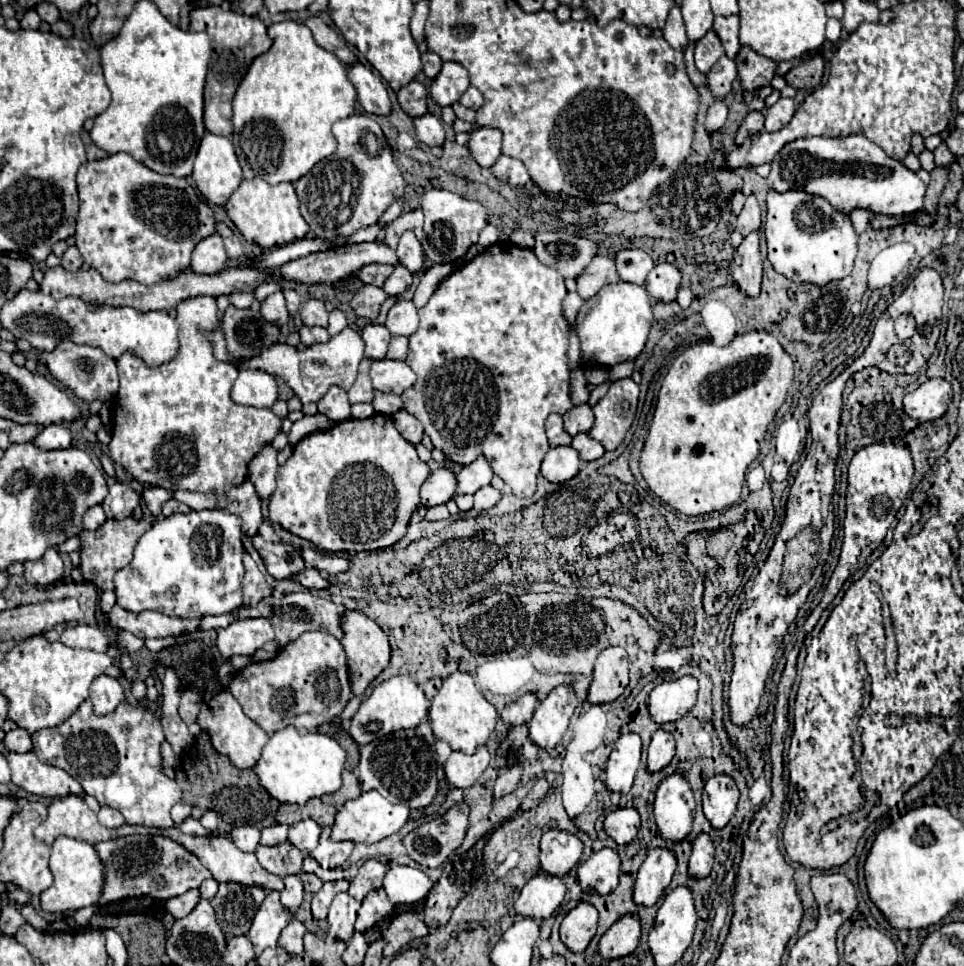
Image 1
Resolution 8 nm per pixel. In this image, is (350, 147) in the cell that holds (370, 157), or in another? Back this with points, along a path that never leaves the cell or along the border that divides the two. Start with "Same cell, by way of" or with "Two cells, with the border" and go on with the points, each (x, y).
Same cell, by way of (360, 156)

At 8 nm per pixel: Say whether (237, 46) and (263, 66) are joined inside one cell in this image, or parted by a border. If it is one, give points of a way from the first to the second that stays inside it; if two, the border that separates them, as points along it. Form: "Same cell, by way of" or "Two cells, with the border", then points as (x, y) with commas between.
Two cells, with the border (233, 112), (232, 101), (240, 81), (248, 72), (254, 59), (266, 53), (272, 46), (272, 39), (268, 37), (267, 28)

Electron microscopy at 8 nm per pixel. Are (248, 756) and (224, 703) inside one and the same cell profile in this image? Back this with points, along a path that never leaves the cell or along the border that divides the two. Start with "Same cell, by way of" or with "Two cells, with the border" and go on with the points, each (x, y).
Same cell, by way of (229, 730)

